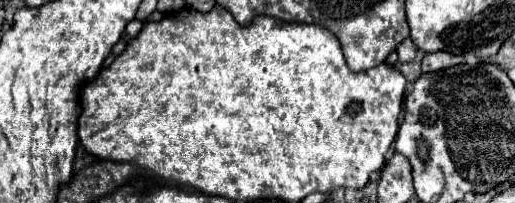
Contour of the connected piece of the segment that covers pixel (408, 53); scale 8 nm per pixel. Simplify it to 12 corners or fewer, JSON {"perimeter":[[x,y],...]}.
{"perimeter":[[410,39],[398,45],[398,61],[406,63],[416,57]]}

